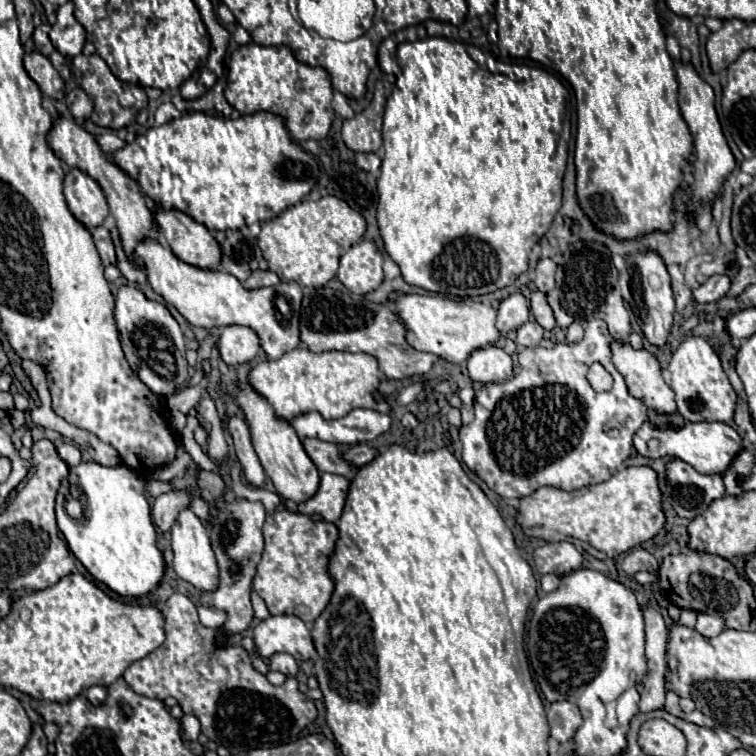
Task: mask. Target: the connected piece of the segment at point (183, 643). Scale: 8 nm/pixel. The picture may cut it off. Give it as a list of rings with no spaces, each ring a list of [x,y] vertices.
[[[172,594],[164,604],[162,612],[166,616],[166,640],[160,648],[156,648],[146,658],[134,662],[126,668],[124,680],[136,694],[146,698],[164,700],[168,696],[176,698],[184,714],[196,714],[202,724],[202,732],[216,744],[238,750],[280,746],[298,740],[300,732],[316,720],[314,702],[298,690],[296,678],[288,678],[282,686],[272,686],[264,674],[252,668],[248,654],[240,646],[218,646],[214,640],[214,630],[206,628],[198,620],[198,612],[194,602],[184,594]]]

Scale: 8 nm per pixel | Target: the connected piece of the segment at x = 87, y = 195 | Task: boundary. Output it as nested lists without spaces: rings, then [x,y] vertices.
[[[72,168],[64,178],[64,196],[70,212],[88,228],[98,226],[108,216],[108,204],[102,188],[86,172]]]

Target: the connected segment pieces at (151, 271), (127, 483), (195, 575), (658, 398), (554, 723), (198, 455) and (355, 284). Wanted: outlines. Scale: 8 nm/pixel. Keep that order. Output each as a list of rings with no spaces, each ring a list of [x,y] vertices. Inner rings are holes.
[[[142,238],[134,248],[134,264],[146,274],[148,284],[156,294],[160,294],[168,304],[176,306],[176,310],[192,324],[202,328],[212,326],[230,326],[242,324],[252,328],[262,344],[262,350],[268,358],[276,360],[282,354],[298,348],[298,318],[300,318],[300,302],[302,288],[296,282],[280,282],[278,286],[244,290],[242,284],[220,270],[204,270],[192,264],[178,260],[170,248],[162,246],[158,240]]]
[[[90,460],[70,466],[70,474],[56,494],[56,520],[68,548],[96,580],[104,582],[120,596],[148,594],[158,586],[164,572],[164,558],[156,548],[156,530],[144,486],[146,480],[126,464],[110,468]],[[70,498],[80,500],[80,518],[72,518],[66,512],[66,502]]]
[[[182,510],[170,534],[172,534],[172,550],[174,550],[174,562],[172,562],[174,572],[198,590],[214,590],[218,584],[218,566],[216,566],[216,558],[208,540],[208,530],[200,522],[200,518],[192,510]]]
[[[628,342],[610,344],[612,362],[624,376],[632,396],[640,398],[648,408],[672,414],[676,410],[674,392],[662,378],[660,364],[646,348],[634,348]]]
[[[568,700],[554,702],[548,710],[548,724],[552,738],[556,738],[558,742],[568,742],[582,724],[580,708]]]
[[[187,415],[187,422],[184,429],[181,431],[181,436],[178,436],[178,441],[183,449],[190,455],[192,460],[197,463],[202,469],[211,472],[217,471],[217,465],[209,459],[207,454],[202,450],[202,447],[196,442],[194,438],[194,431],[199,425],[196,417]]]
[[[362,240],[342,254],[336,278],[354,294],[374,292],[384,280],[382,262],[384,258],[376,244]]]

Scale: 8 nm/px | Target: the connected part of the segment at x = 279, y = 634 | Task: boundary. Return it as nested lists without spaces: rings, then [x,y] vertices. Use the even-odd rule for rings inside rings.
[[[270,616],[268,620],[262,620],[254,628],[254,642],[262,658],[286,652],[302,662],[316,654],[310,630],[298,616]]]

